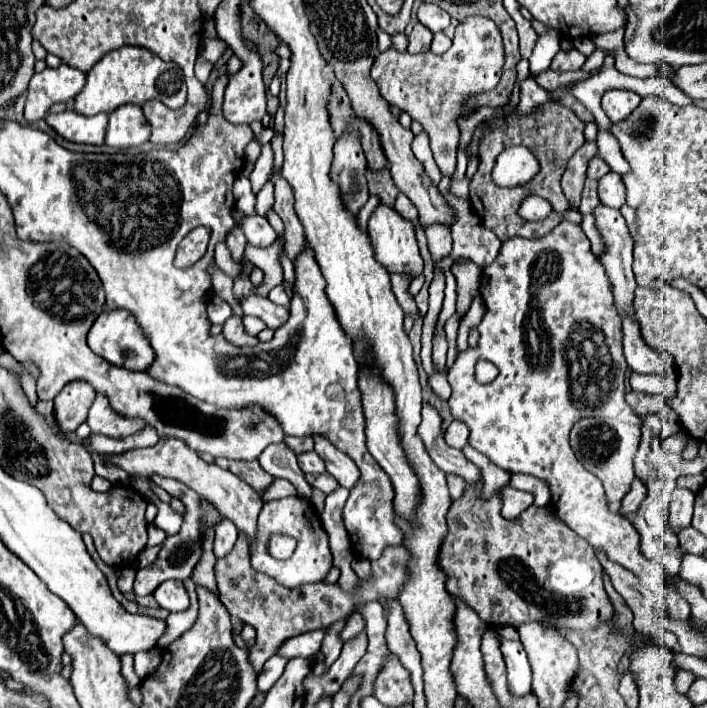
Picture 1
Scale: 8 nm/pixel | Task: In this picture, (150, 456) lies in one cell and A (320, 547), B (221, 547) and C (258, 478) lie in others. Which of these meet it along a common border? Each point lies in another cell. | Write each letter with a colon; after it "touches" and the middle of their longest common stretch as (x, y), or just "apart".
A: touches (257, 524)
B: touches (232, 522)
C: touches (238, 477)

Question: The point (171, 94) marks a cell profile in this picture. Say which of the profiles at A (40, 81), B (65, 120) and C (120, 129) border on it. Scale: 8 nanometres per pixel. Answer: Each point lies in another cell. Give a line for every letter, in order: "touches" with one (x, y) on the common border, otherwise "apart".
A: touches (81, 89)
B: touches (88, 115)
C: touches (123, 105)

